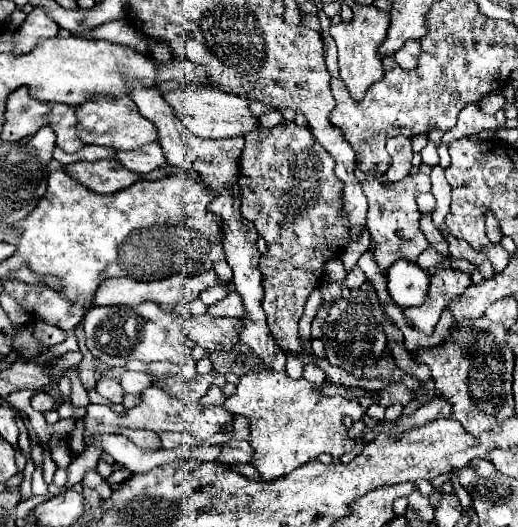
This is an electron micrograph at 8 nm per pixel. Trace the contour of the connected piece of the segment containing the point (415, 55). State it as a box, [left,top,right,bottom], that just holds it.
[393,40,421,70]

